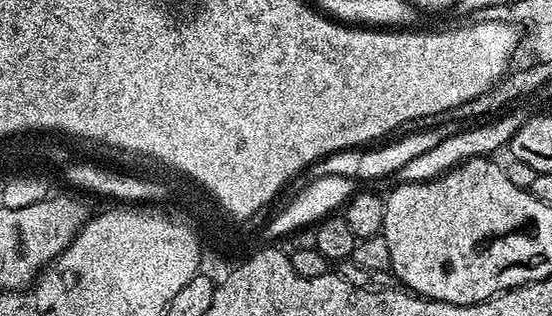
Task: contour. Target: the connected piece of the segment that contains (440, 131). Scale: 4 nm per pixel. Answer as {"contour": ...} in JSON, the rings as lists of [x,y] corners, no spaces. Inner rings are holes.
{"contour":[[[446,119],[440,122],[444,123],[434,125],[426,131],[418,131],[406,135],[386,145],[384,145],[385,143],[382,143],[366,148],[346,148],[342,151],[334,151],[332,154],[328,154],[324,158],[310,163],[301,174],[294,175],[285,185],[285,194],[289,198],[294,197],[303,191],[304,187],[307,186],[309,182],[316,180],[316,178],[326,176],[344,176],[362,182],[370,179],[380,179],[388,175],[396,175],[399,170],[406,165],[406,163],[411,161],[411,159],[432,149],[433,147],[436,147],[436,145],[442,143],[444,139],[452,137],[452,135],[456,135],[460,130],[462,130],[461,122],[453,119]]]}

